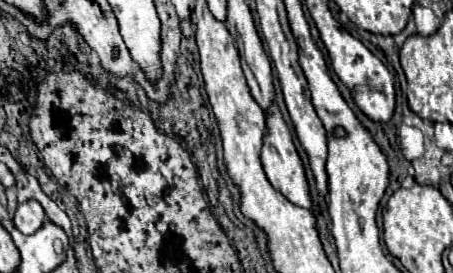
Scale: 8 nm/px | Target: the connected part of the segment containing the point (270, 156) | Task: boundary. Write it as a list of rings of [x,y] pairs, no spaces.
[[[271,102],[271,106],[265,110],[265,122],[267,122],[267,136],[263,138],[263,148],[261,148],[261,162],[265,168],[265,174],[271,182],[271,186],[275,190],[279,190],[289,202],[303,206],[303,208],[311,208],[311,196],[309,196],[309,186],[307,186],[307,178],[305,178],[305,168],[303,162],[293,146],[293,138],[291,132],[277,108],[275,102]]]

